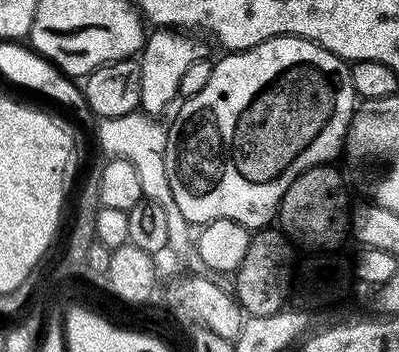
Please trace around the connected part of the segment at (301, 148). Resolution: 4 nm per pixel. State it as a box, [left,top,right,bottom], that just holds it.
[166,36,358,232]

